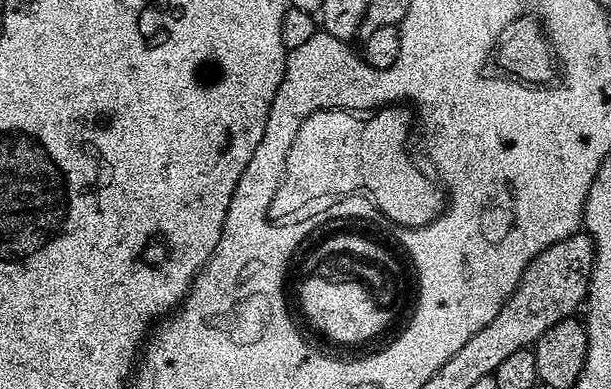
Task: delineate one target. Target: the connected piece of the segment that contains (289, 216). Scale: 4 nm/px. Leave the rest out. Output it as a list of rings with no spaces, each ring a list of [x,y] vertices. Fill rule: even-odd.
[[[321,109],[312,113],[299,127],[295,139],[291,143],[291,151],[287,151],[287,159],[283,167],[283,179],[275,191],[275,199],[271,199],[269,220],[274,225],[305,225],[312,217],[328,214],[332,205],[344,202],[362,188],[361,183],[361,127],[362,118],[356,112],[347,109]]]

